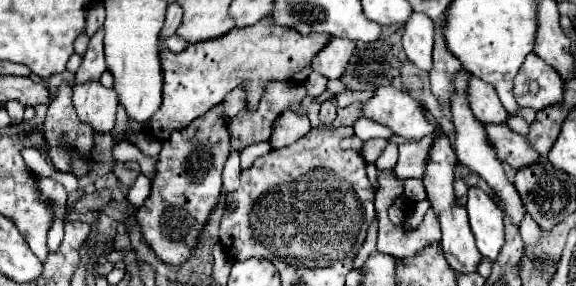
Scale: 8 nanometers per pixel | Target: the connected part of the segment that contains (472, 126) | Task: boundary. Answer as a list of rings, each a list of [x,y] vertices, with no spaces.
[[[460,70],[460,74],[456,76],[456,96],[452,98],[452,106],[450,106],[450,110],[452,110],[452,122],[454,122],[454,126],[456,126],[456,158],[458,158],[462,164],[466,164],[468,168],[472,168],[474,172],[478,172],[478,174],[492,186],[492,190],[494,190],[494,192],[502,198],[502,202],[506,204],[508,216],[514,220],[514,224],[520,224],[520,220],[522,220],[522,200],[520,200],[520,196],[518,196],[518,192],[516,192],[516,188],[514,188],[514,184],[506,178],[506,174],[504,174],[504,170],[502,170],[502,164],[500,164],[500,160],[498,160],[494,148],[490,148],[482,122],[478,122],[478,120],[474,118],[474,114],[472,114],[468,102],[466,102],[466,78],[468,78],[468,76],[470,76],[470,74],[468,74],[466,70]]]

